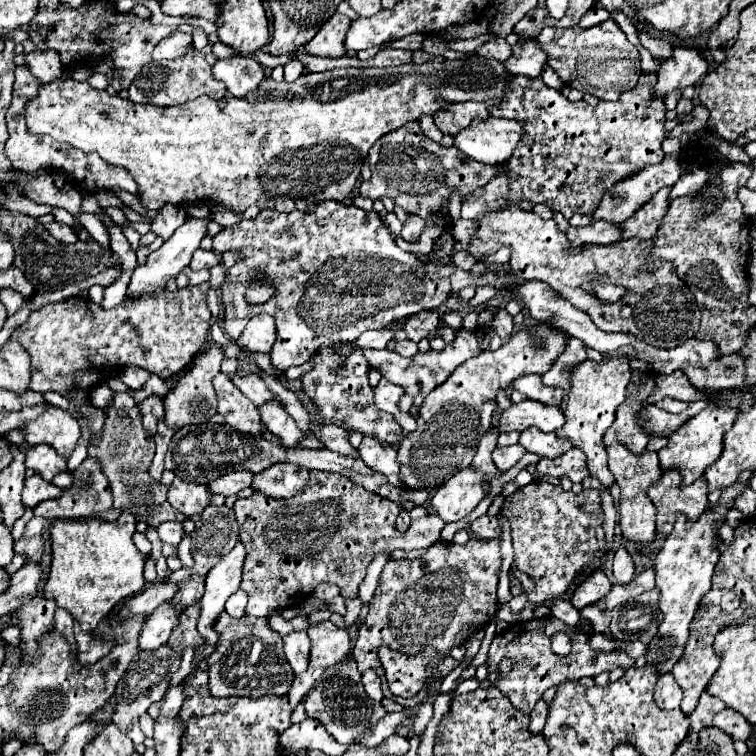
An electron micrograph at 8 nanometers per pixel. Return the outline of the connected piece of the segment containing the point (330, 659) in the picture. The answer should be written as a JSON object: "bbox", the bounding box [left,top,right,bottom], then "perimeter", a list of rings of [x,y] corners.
{"bbox":[307,621,351,669],"perimeter":[[[331,621],[311,625],[307,631],[311,639],[309,667],[331,669],[339,665],[351,651],[351,637],[347,629],[335,627]]]}

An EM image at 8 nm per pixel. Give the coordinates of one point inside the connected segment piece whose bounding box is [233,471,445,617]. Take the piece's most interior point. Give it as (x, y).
(343, 526)

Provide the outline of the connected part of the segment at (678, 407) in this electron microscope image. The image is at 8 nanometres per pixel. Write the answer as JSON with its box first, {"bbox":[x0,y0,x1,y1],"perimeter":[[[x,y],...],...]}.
{"bbox":[655,397,687,413],"perimeter":[[[665,397],[665,399],[657,401],[655,405],[657,405],[659,409],[665,409],[665,411],[669,411],[669,413],[681,413],[683,409],[687,409],[687,403],[683,403],[683,401],[677,401],[677,399],[671,399],[671,397]]]}

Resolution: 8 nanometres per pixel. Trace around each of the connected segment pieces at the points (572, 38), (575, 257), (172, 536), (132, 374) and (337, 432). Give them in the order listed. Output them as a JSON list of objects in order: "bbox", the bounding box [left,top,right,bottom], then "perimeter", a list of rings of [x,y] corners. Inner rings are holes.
[{"bbox":[537,19,641,101],"perimeter":[[[607,19],[591,29],[545,27],[537,35],[537,43],[547,53],[547,63],[569,87],[595,95],[603,101],[617,101],[623,91],[635,87],[641,75],[639,61],[629,59],[629,41],[613,19]]]},{"bbox":[467,207,699,349],"perimeter":[[[509,207],[477,219],[477,223],[479,231],[467,249],[471,255],[481,259],[483,255],[493,255],[501,245],[511,245],[511,269],[521,279],[539,279],[551,285],[557,293],[569,299],[571,305],[585,311],[601,331],[627,331],[641,341],[663,349],[673,349],[679,343],[693,339],[699,331],[699,305],[691,289],[677,275],[675,265],[665,259],[655,259],[655,267],[651,271],[639,269],[651,255],[655,235],[651,239],[621,239],[609,245],[583,245],[579,251],[573,251],[571,241],[563,231],[559,231],[553,219],[545,221],[531,211],[527,213],[517,207]],[[589,281],[621,285],[627,289],[627,295],[615,303],[599,303],[595,295],[581,289],[581,285]]]},{"bbox":[157,522,184,545],"perimeter":[[[165,522],[159,525],[157,528],[159,537],[161,537],[161,541],[165,541],[165,543],[173,543],[173,545],[177,545],[179,541],[183,539],[184,530],[181,522]]]},{"bbox":[123,367,151,389],"perimeter":[[[125,367],[123,369],[123,383],[131,389],[141,389],[149,377],[151,377],[151,373],[143,371],[139,367]]]},{"bbox":[311,423,359,459],"perimeter":[[[311,423],[311,429],[329,451],[335,451],[335,453],[345,455],[345,457],[355,457],[355,459],[359,457],[357,449],[349,443],[349,431],[345,431],[343,427],[333,425],[333,423],[323,423],[323,425]]]}]

